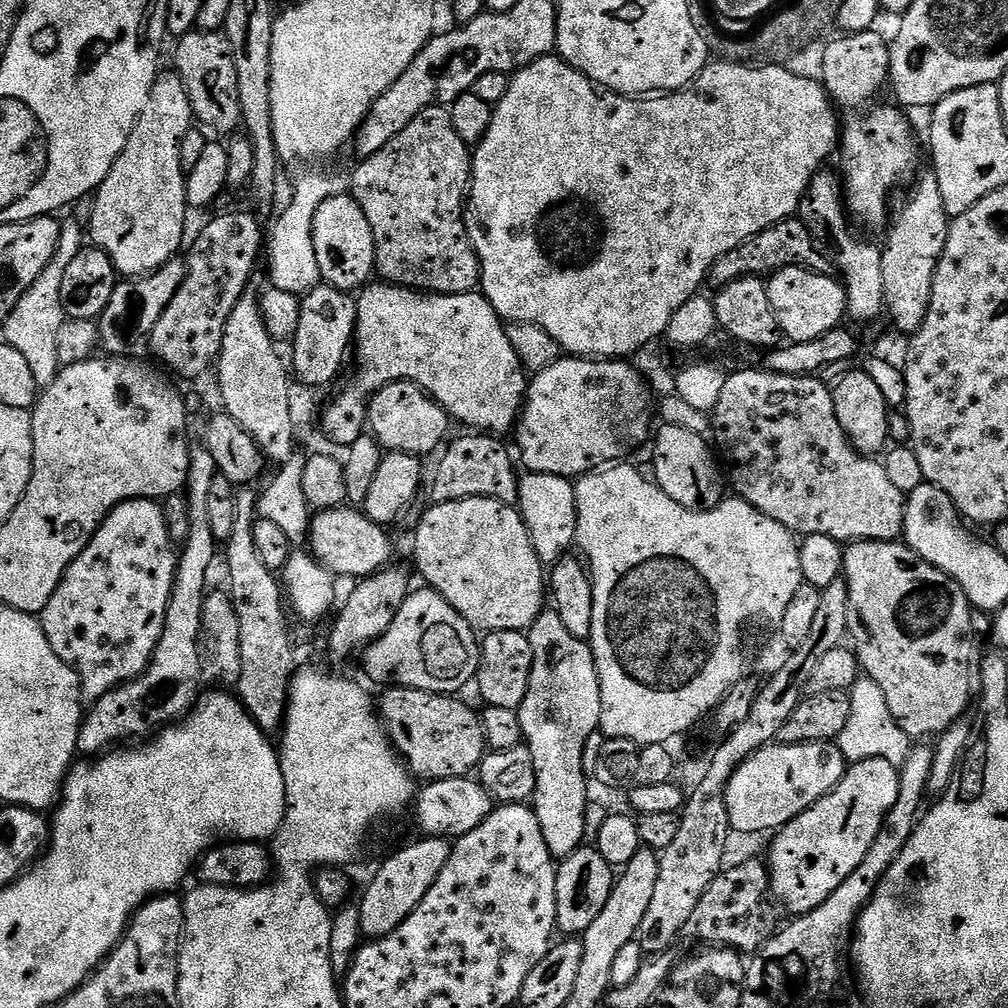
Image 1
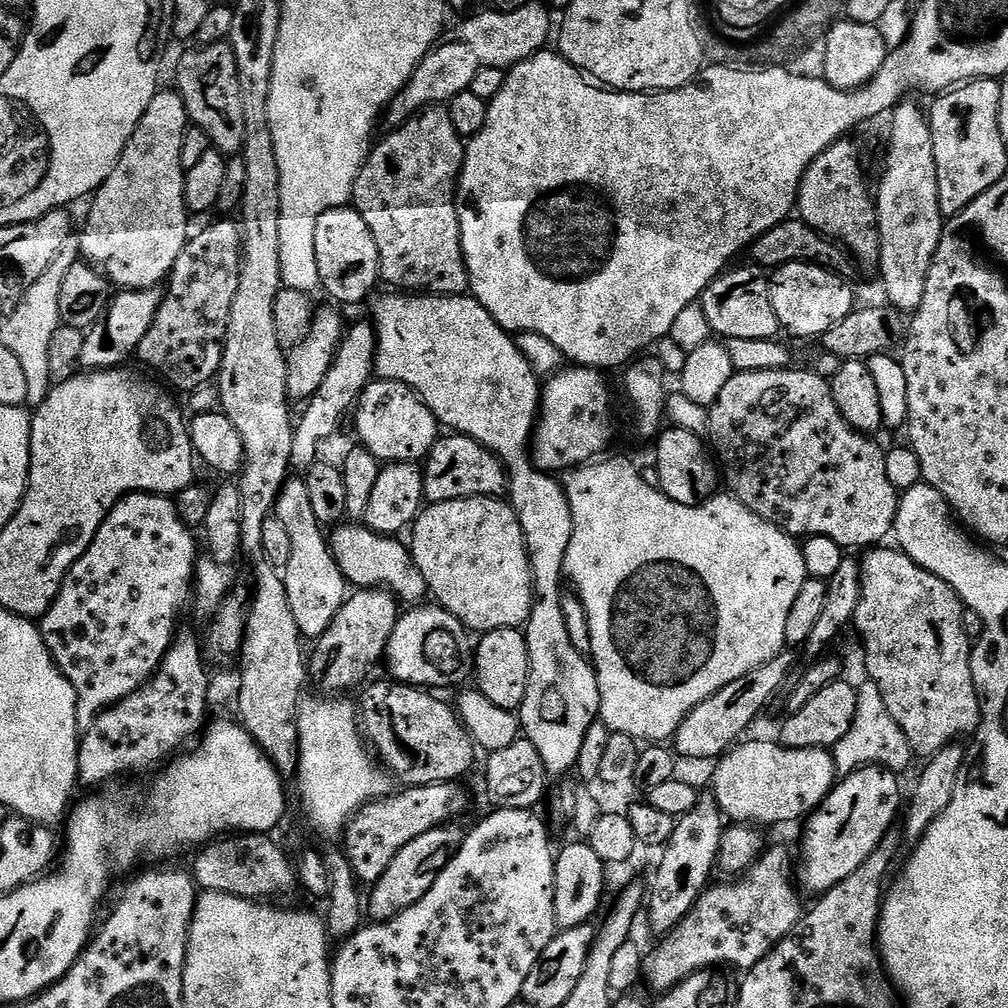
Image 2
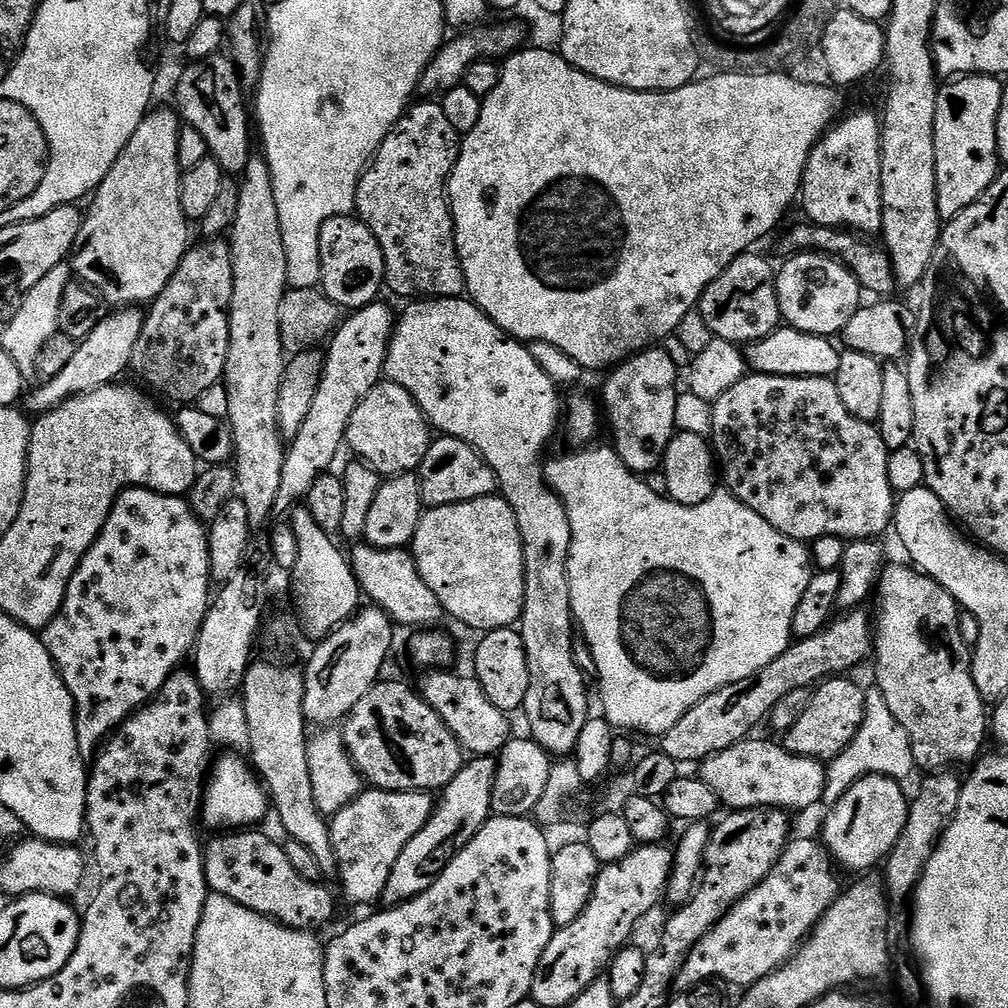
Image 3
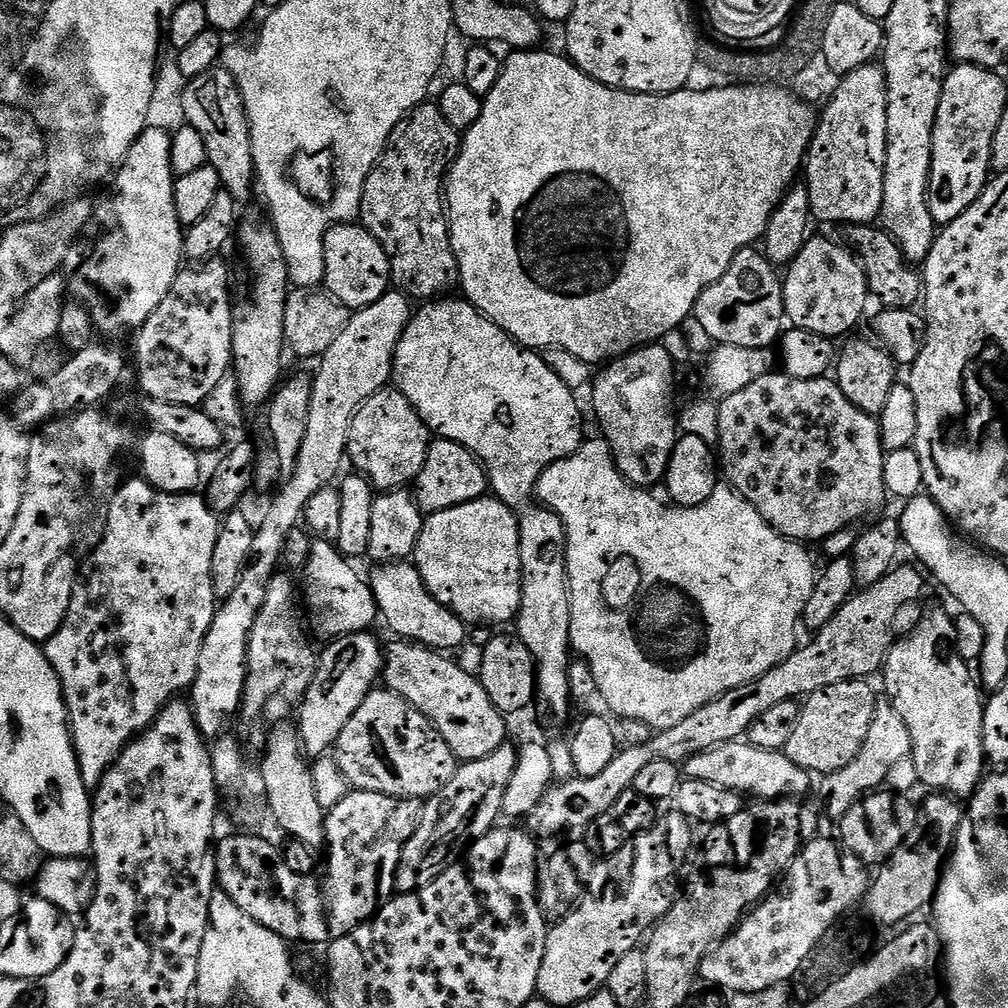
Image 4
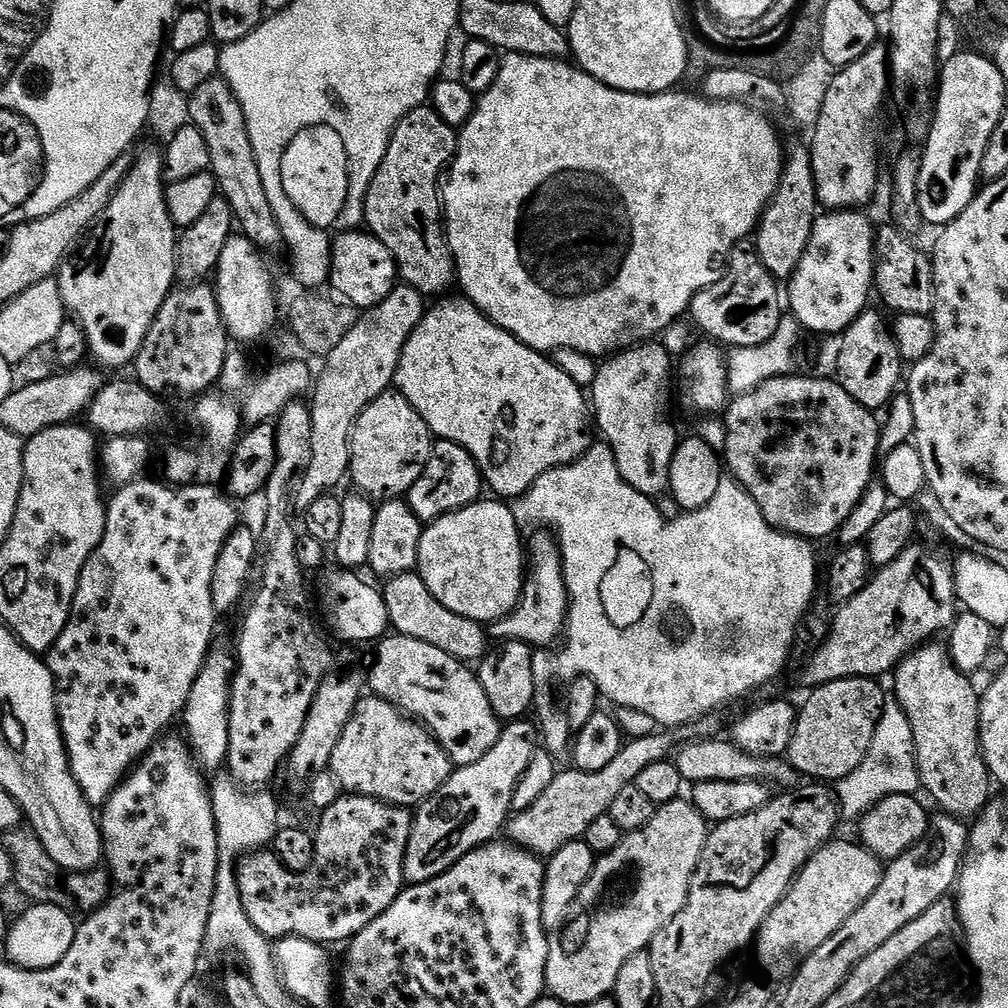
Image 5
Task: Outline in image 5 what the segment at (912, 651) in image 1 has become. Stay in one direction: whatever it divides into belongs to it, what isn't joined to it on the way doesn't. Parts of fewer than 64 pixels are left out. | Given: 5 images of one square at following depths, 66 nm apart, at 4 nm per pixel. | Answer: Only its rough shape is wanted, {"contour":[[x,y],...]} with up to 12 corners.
{"contour":[[943,643],[894,669],[921,789],[941,813],[988,804],[980,696]]}

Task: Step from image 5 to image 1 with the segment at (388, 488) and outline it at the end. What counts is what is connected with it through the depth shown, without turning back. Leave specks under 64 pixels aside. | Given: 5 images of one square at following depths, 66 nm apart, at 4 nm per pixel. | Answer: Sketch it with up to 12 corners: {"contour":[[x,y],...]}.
{"contour":[[408,380],[366,404],[385,453],[427,458],[449,439],[447,410]]}

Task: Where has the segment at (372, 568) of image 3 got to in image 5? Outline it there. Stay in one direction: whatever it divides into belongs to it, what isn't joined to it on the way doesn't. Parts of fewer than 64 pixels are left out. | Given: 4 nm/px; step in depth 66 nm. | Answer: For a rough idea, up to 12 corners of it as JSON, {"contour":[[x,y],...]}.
{"contour":[[419,571],[382,588],[391,631],[456,660],[486,651],[481,621],[446,610]]}

